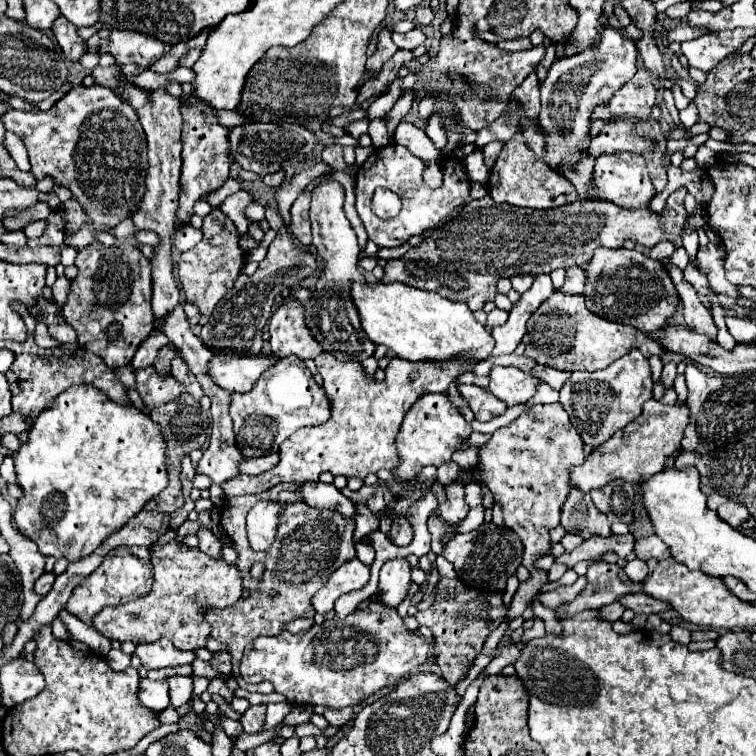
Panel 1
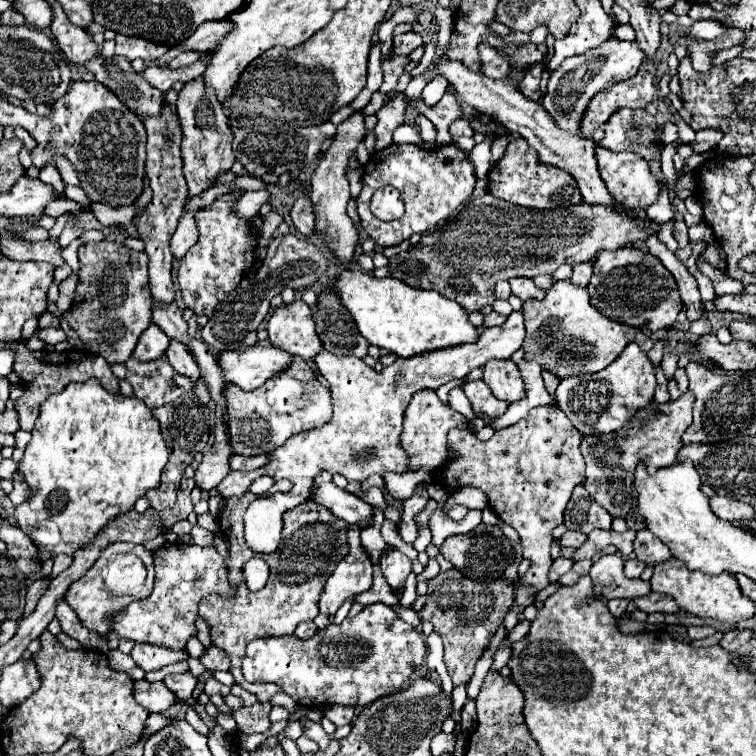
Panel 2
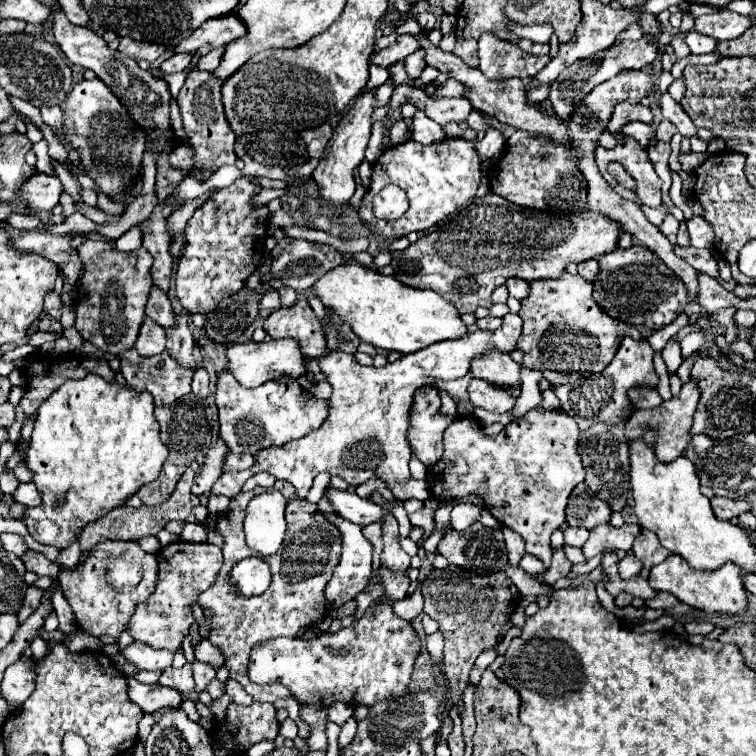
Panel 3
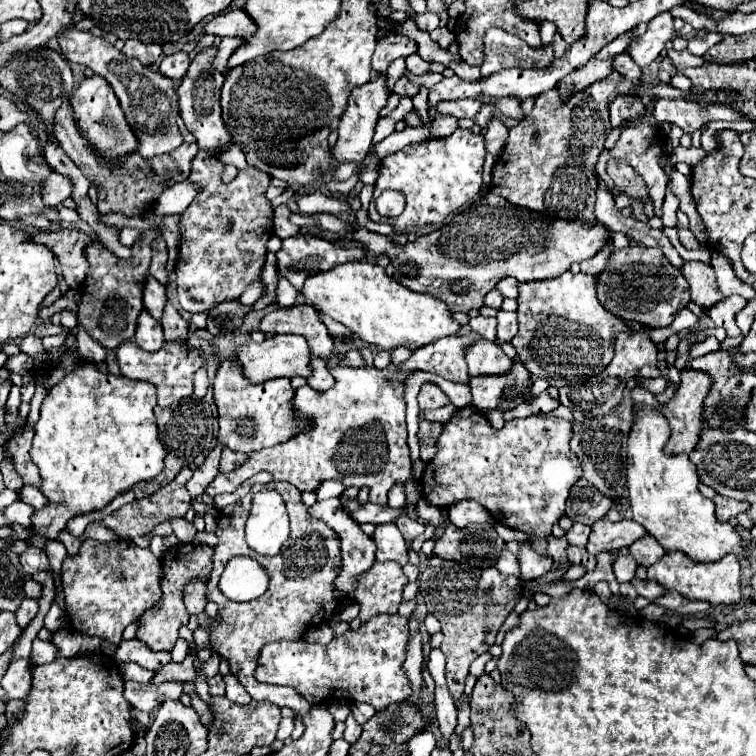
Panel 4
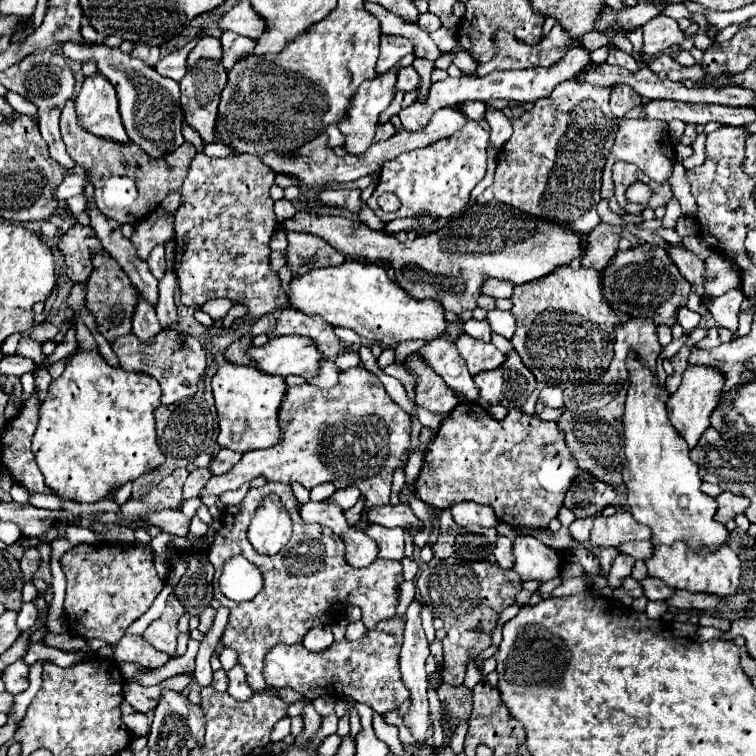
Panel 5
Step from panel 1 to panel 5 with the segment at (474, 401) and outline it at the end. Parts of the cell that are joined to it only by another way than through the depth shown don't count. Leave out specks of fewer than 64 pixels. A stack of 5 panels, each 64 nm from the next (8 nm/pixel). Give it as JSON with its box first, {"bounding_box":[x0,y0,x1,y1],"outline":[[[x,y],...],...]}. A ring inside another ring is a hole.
{"bounding_box":[474,350,536,408],"outline":[[[512,350],[508,354],[508,362],[500,370],[490,370],[474,376],[474,384],[480,392],[478,404],[492,406],[500,404],[504,408],[520,408],[528,394],[536,386],[536,378],[532,372],[520,362],[520,356]]]}

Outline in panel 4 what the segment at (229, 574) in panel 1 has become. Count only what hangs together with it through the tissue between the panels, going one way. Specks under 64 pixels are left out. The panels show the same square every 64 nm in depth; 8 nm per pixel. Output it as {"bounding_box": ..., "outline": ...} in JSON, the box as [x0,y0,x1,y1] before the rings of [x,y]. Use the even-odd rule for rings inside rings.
{"bounding_box":[136,544,214,652],"outline":[[[176,544],[164,552],[164,556],[160,558],[160,562],[162,562],[162,582],[160,582],[162,598],[138,618],[138,622],[140,622],[140,626],[136,630],[138,640],[148,644],[152,650],[170,652],[174,648],[180,626],[188,624],[188,618],[190,618],[190,614],[182,602],[182,590],[194,578],[200,578],[200,580],[210,578],[210,572],[214,566],[212,554],[214,554],[212,546],[200,546],[200,544]]]}

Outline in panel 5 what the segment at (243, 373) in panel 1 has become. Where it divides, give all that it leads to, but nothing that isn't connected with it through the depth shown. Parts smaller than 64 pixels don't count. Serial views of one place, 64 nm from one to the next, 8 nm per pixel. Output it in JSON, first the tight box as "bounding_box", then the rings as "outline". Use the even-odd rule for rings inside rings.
{"bounding_box":[248,336,322,380],"outline":[[[276,336],[264,346],[254,346],[248,352],[254,368],[272,376],[302,376],[306,380],[318,374],[318,362],[322,360],[316,344],[304,336]]]}

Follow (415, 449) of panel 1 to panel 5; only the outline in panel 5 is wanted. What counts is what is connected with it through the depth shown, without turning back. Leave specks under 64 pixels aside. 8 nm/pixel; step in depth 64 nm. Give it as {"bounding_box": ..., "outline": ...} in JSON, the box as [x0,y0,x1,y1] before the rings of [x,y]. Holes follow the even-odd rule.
{"bounding_box":[406,354,458,412],"outline":[[[412,354],[406,364],[412,372],[418,372],[418,388],[416,388],[416,404],[422,408],[428,408],[432,412],[452,412],[454,406],[458,404],[454,392],[446,386],[446,382],[416,358]]]}

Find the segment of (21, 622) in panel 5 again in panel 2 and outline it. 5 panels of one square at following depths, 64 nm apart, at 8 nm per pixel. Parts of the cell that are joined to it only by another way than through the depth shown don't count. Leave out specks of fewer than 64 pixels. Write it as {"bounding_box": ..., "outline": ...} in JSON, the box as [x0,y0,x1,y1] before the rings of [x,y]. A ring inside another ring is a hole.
{"bounding_box":[24,578,48,616],"outline":[[[38,578],[34,584],[28,586],[28,596],[26,596],[26,610],[24,610],[24,616],[28,616],[34,608],[36,608],[36,602],[40,600],[40,596],[48,590],[48,580],[46,578]]]}

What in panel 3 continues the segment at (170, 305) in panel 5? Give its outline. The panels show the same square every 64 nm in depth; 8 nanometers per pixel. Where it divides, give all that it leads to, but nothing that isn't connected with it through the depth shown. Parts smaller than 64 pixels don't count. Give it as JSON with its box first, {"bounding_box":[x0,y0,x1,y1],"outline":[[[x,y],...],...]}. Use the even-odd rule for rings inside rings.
{"bounding_box":[166,316,198,372],"outline":[[[178,316],[178,326],[172,330],[166,330],[166,336],[168,336],[166,352],[170,354],[170,358],[176,360],[180,368],[188,368],[188,370],[196,372],[198,370],[198,362],[194,360],[194,344],[196,342],[186,324],[186,318]]]}

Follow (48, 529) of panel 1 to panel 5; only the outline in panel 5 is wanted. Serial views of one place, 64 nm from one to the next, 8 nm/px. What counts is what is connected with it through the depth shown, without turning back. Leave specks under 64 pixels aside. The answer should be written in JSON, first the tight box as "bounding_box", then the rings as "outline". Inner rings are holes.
{"bounding_box":[32,350,164,502],"outline":[[[78,350],[78,354],[66,364],[64,374],[52,380],[48,396],[40,406],[38,428],[32,438],[32,454],[44,474],[46,486],[62,500],[98,502],[126,482],[134,482],[138,476],[160,468],[164,464],[164,454],[156,442],[156,406],[160,406],[160,386],[154,378],[110,368],[98,352]]]}

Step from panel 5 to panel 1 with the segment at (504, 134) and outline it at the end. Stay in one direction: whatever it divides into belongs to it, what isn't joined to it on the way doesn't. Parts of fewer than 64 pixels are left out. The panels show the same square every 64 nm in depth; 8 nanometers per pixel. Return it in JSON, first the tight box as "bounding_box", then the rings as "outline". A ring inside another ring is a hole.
{"bounding_box":[464,148,488,186],"outline":[[[476,148],[476,152],[474,154],[470,154],[470,156],[466,156],[464,158],[464,164],[466,164],[466,176],[468,176],[468,180],[470,182],[478,182],[478,184],[482,184],[482,186],[486,186],[486,182],[488,182],[488,168],[486,168],[486,164],[484,164],[484,158],[482,158],[482,150],[480,148]]]}

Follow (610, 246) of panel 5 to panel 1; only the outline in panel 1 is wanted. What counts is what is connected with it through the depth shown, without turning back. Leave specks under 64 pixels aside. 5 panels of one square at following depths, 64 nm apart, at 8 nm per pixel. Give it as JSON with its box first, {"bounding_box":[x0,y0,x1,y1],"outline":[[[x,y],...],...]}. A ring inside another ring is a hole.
{"bounding_box":[560,266,586,294],"outline":[[[576,266],[572,270],[566,270],[566,280],[564,280],[560,292],[562,294],[582,294],[582,290],[584,290],[584,278],[586,278],[584,268]]]}

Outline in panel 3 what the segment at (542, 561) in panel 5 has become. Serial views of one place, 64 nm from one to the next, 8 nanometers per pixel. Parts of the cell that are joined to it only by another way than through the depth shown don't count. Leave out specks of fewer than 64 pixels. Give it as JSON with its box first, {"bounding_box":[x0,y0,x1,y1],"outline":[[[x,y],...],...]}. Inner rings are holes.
{"bounding_box":[520,554,542,574],"outline":[[[526,554],[520,562],[520,568],[526,572],[526,574],[536,574],[542,570],[542,562],[538,558],[532,558],[530,554]]]}

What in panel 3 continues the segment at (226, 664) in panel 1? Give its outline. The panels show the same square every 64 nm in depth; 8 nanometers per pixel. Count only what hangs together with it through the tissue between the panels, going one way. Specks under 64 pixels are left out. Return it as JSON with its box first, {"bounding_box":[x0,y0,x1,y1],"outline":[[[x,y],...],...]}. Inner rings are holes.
{"bounding_box":[194,639,225,670],"outline":[[[200,639],[195,648],[194,655],[199,661],[209,663],[216,670],[225,663],[221,650],[213,646],[208,639]]]}

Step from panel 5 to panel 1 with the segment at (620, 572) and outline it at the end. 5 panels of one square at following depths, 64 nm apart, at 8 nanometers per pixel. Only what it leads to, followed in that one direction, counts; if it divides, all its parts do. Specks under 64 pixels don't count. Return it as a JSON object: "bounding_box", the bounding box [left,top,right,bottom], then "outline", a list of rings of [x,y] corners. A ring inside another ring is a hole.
{"bounding_box":[624,558,648,582],"outline":[[[636,558],[636,560],[632,560],[632,562],[626,564],[624,572],[628,574],[628,578],[630,578],[632,582],[644,582],[644,578],[648,576],[648,566],[646,566],[644,560],[638,560],[638,558]]]}

